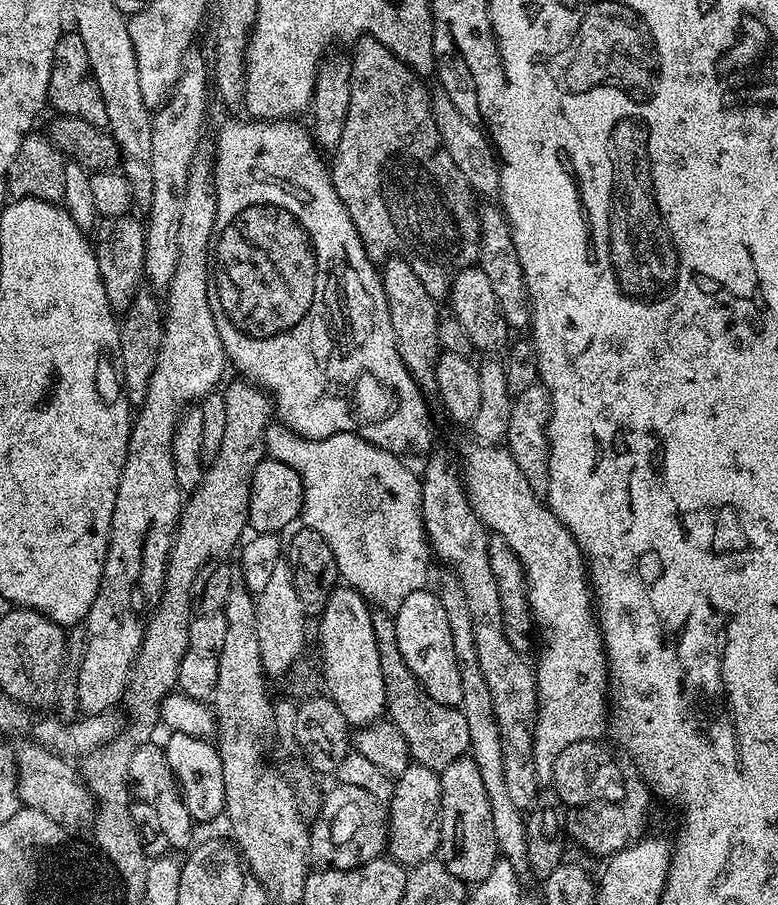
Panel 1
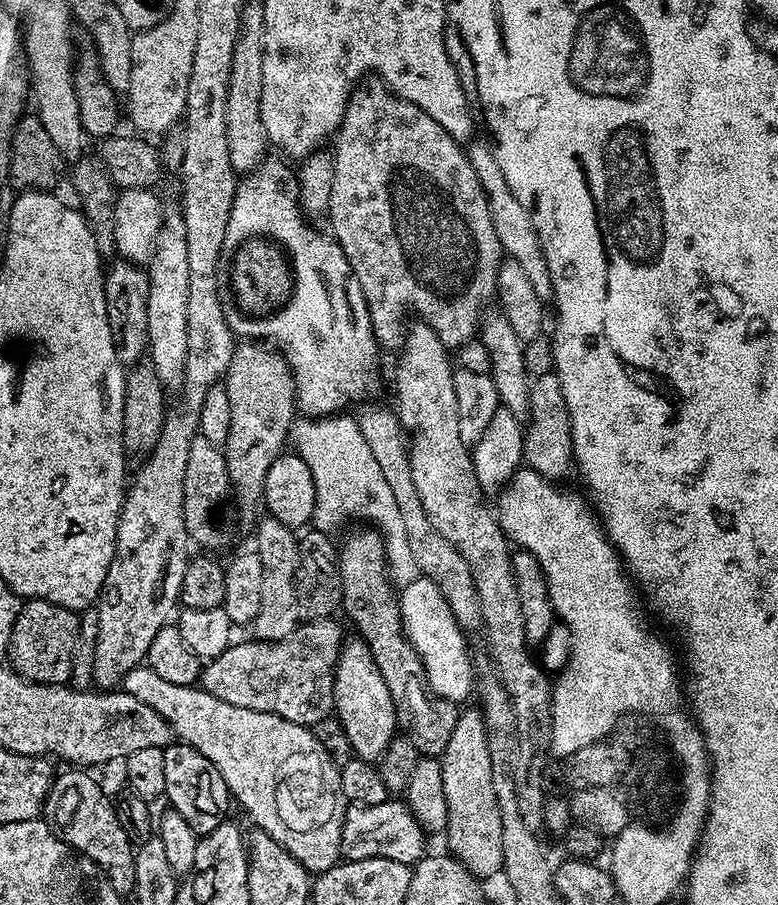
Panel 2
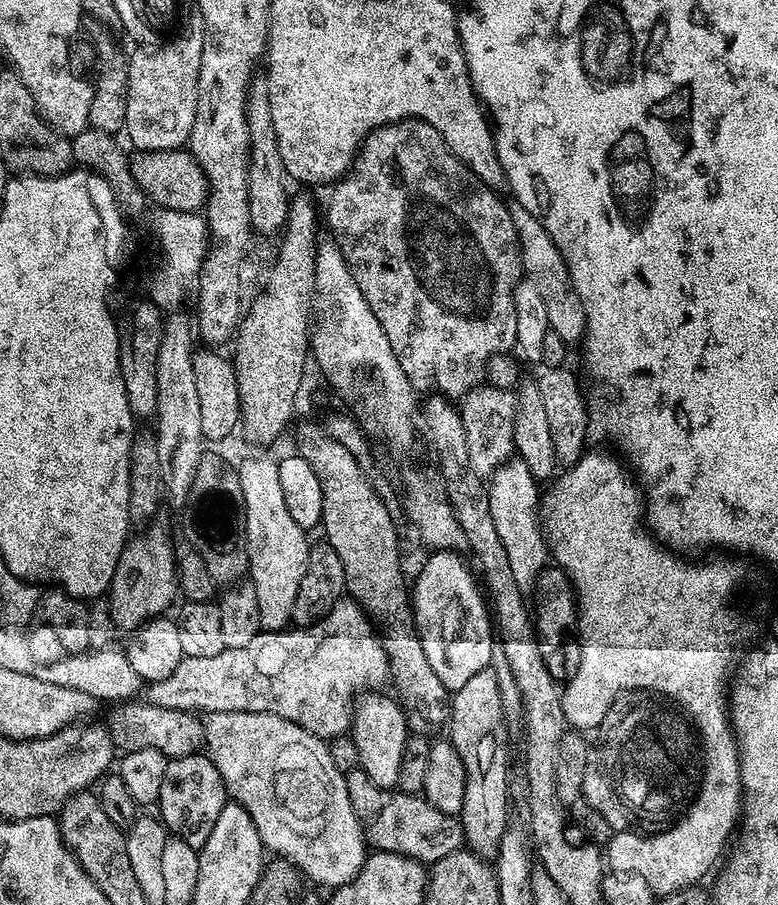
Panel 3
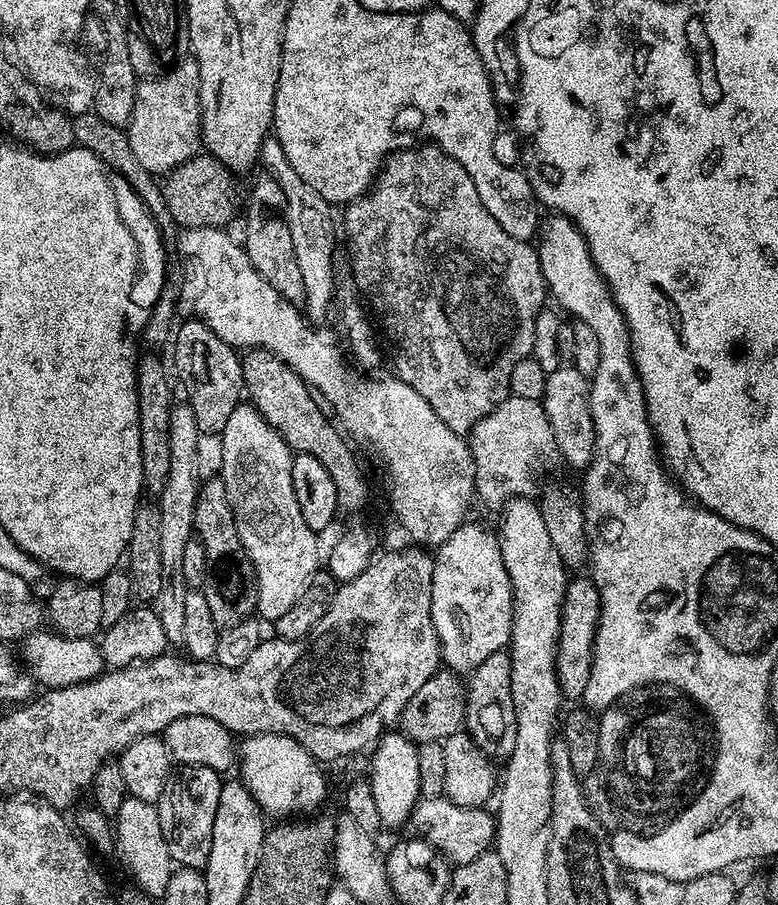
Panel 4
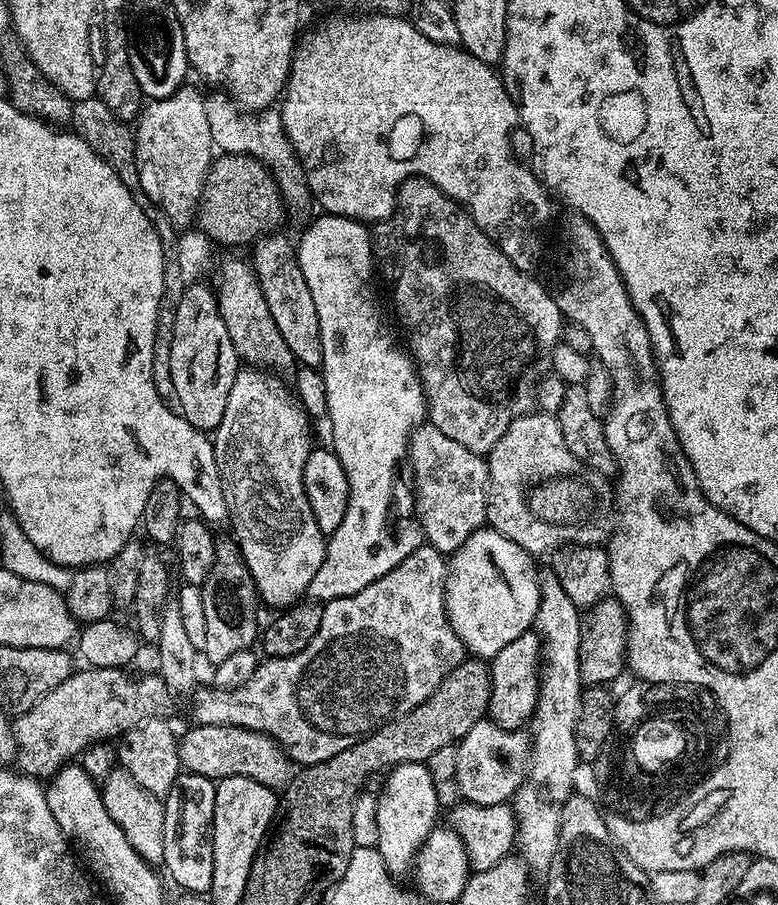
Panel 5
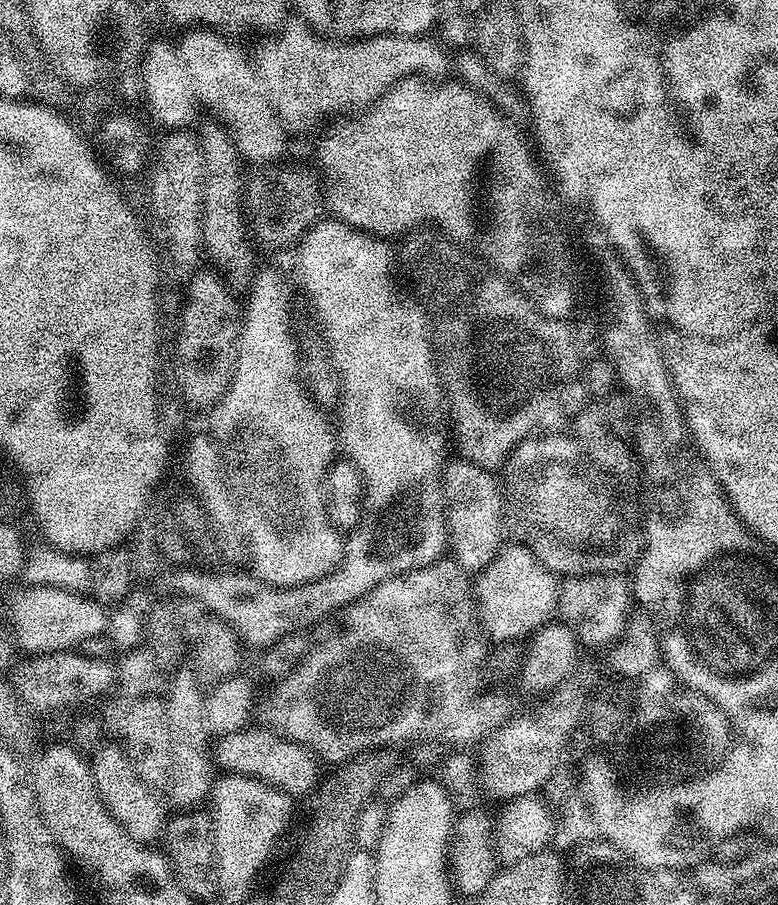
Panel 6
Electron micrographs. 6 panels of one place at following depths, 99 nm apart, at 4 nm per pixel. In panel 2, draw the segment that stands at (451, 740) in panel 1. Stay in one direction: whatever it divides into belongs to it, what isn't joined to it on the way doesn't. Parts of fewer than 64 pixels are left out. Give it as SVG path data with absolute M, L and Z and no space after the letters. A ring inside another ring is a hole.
M360 526L356 534L350 535L338 548L338 563L340 566L340 585L344 591L342 601L343 611L348 611L352 624L357 628L359 639L368 645L374 658L374 666L382 673L382 682L386 682L386 690L390 690L390 698L396 707L396 722L399 731L407 740L414 742L417 753L424 758L439 758L446 750L446 742L450 742L450 734L454 734L457 705L441 696L434 696L428 691L428 685L423 677L424 667L418 654L410 642L404 637L404 627L400 617L400 601L397 589L388 575L388 562L384 554L384 540L372 526Z

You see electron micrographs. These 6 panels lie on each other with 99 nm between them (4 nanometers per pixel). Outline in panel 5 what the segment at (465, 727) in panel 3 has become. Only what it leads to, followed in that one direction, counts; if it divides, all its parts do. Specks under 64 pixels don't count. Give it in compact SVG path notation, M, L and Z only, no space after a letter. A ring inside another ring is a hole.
M529 630L502 646L490 661L490 702L487 719L506 730L520 730L533 719L536 698L540 693L540 665L542 663L542 641L539 632Z

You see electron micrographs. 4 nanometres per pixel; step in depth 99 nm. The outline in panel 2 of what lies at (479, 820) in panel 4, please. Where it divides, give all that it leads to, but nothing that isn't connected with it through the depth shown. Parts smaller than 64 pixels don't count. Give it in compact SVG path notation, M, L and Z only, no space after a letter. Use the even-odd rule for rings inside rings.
M389 798L378 806L352 804L345 811L340 830L340 855L344 860L365 860L366 858L390 858L409 866L426 855L424 848L426 833L400 798Z

